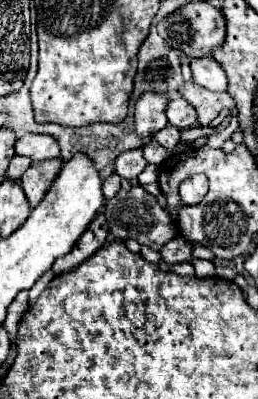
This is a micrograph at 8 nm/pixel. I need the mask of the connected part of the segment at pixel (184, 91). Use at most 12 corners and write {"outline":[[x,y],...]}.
{"outline":[[184,82],[180,94],[196,108],[200,126],[234,108],[228,92]]}

